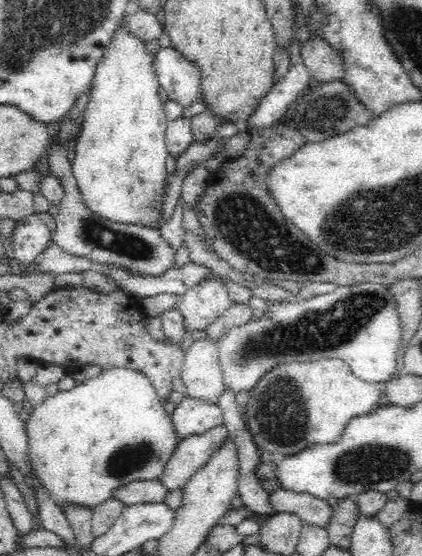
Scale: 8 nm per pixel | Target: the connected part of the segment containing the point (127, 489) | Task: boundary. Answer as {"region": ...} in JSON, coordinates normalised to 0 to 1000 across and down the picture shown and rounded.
{"region":[[[377,862],[327,863],[268,879],[263,896],[287,903],[291,910],[315,910],[325,905],[382,905],[396,887],[400,881],[377,871]]]}

